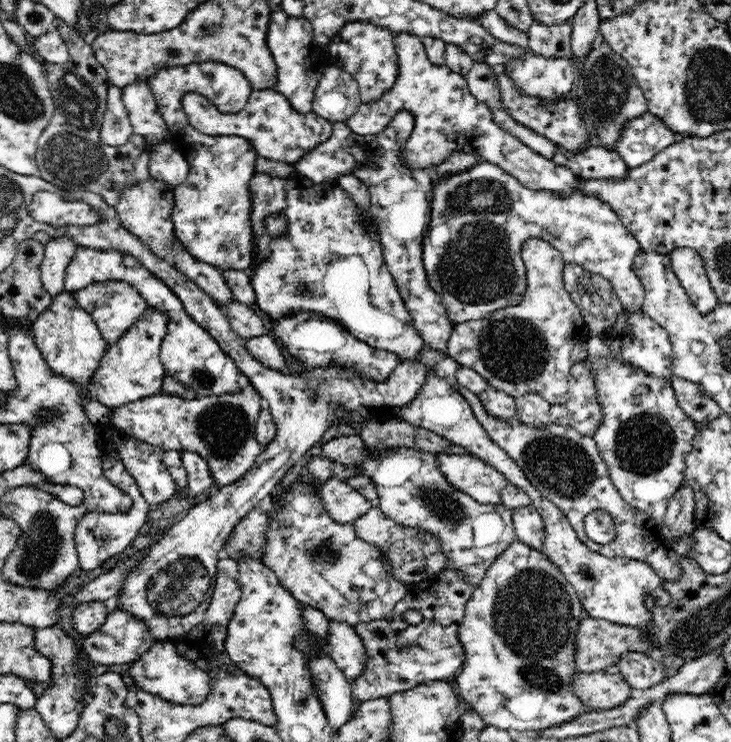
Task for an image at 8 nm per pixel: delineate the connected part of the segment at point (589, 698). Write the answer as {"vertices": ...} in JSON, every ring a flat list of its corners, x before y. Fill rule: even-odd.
{"vertices":[[614,666,598,672,574,676,574,692,592,710,610,710,626,704,633,686]]}

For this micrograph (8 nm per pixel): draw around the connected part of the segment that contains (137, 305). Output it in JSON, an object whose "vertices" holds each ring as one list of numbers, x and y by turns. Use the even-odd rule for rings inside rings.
{"vertices":[[111,280,94,283,77,290,73,293,73,298,78,302,78,306,94,319,107,345,114,344,119,338,122,338,127,328,132,326,132,323,136,322,149,308,139,292,124,281]]}

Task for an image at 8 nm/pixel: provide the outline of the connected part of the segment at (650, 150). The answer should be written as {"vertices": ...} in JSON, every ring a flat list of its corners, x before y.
{"vertices":[[646,111,626,122,614,150,630,169,634,169,647,164,663,148,675,142,676,133,654,114]]}

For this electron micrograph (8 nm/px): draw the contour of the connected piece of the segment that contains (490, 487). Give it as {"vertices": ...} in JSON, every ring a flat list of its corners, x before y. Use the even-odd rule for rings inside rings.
{"vertices":[[438,453,437,464,445,479,460,492,486,504,500,504,502,489,509,482,481,458,472,454]]}

